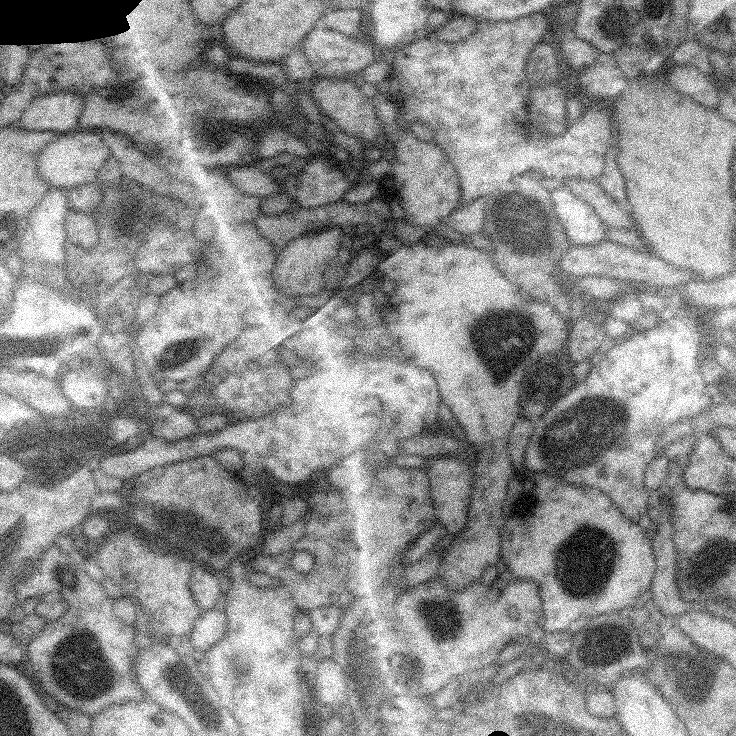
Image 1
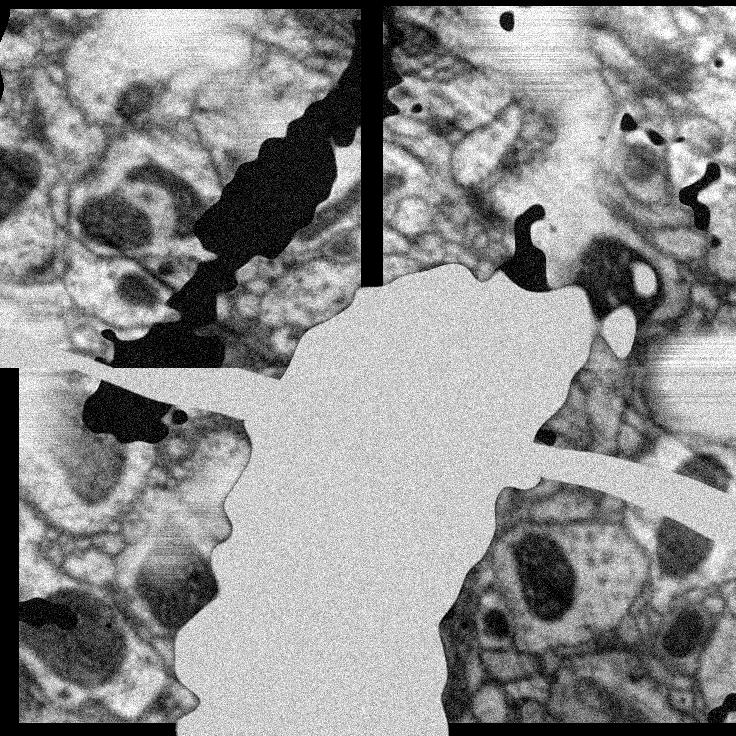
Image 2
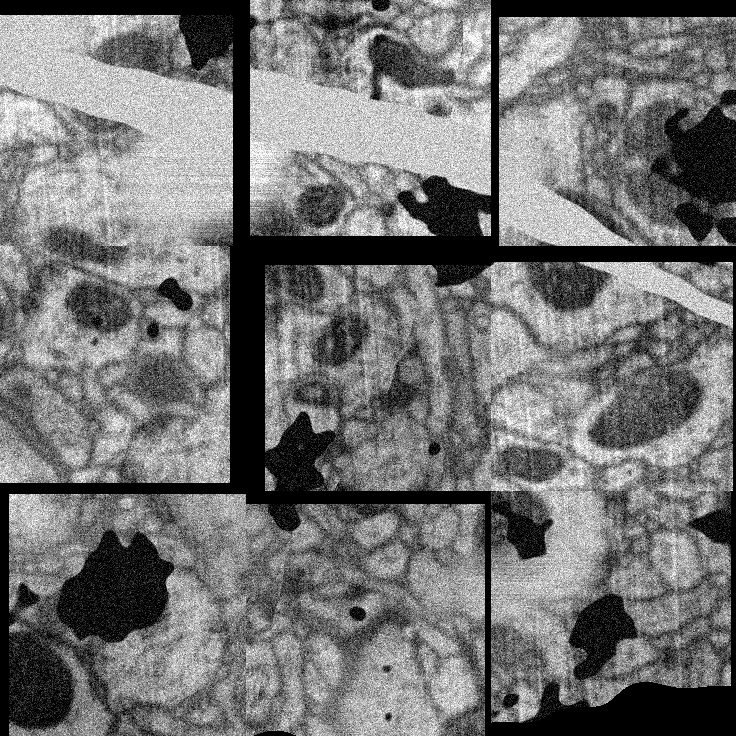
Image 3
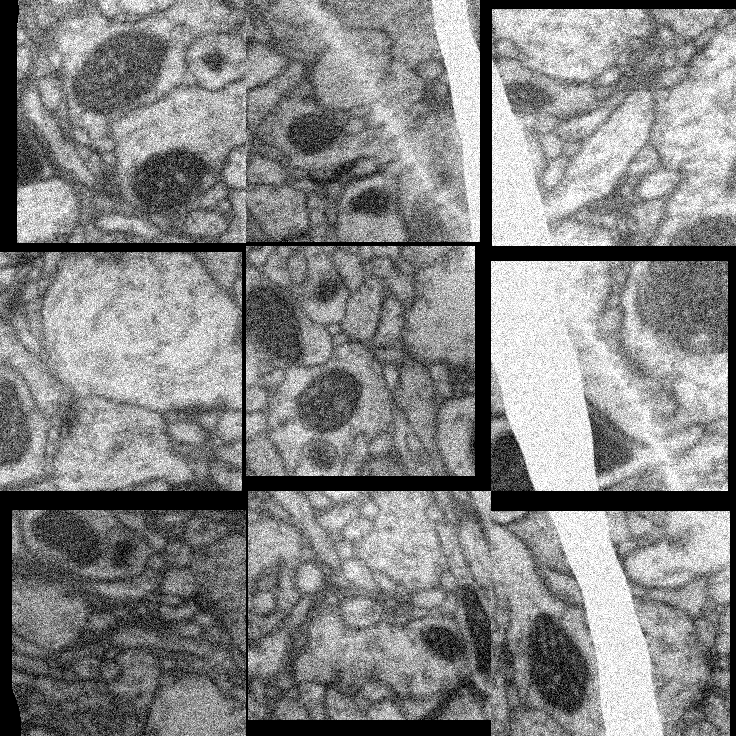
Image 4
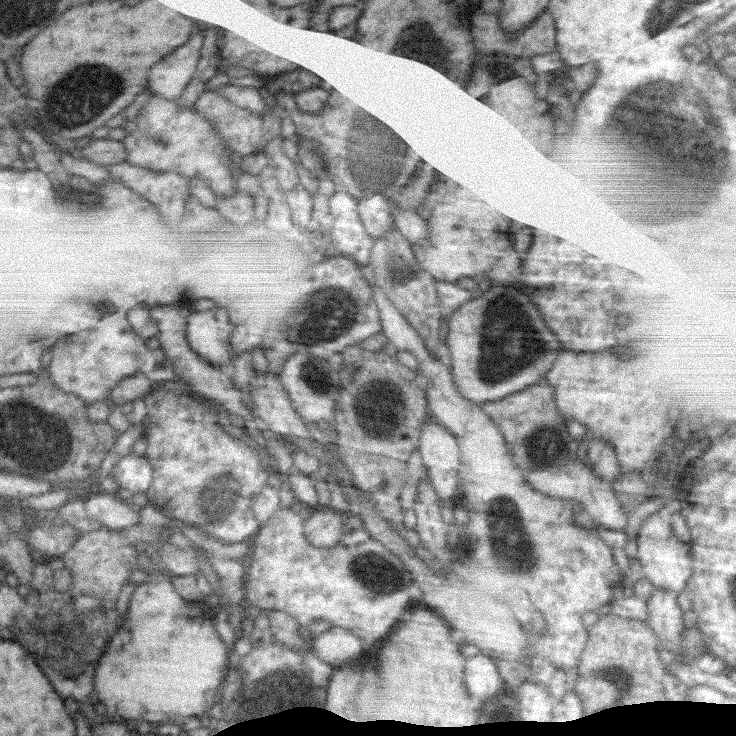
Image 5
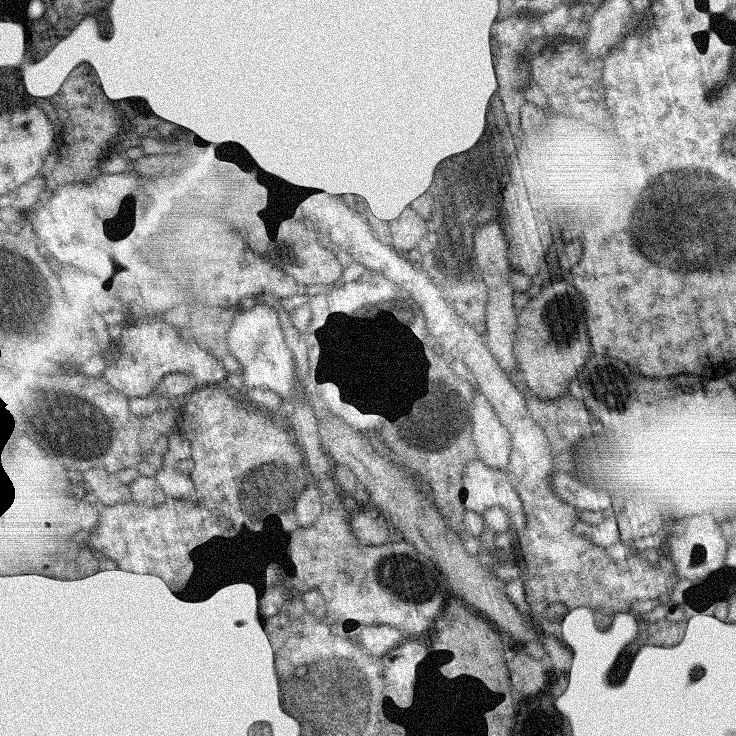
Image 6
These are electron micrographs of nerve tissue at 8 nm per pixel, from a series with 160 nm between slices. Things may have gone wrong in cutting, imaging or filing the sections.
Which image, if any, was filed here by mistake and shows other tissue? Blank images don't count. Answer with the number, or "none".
none

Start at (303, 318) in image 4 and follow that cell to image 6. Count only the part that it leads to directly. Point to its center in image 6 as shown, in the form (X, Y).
(295, 249)

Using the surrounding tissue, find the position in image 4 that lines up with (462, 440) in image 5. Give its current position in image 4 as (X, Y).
(497, 553)

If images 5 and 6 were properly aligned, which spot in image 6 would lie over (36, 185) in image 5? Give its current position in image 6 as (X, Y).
(103, 185)

